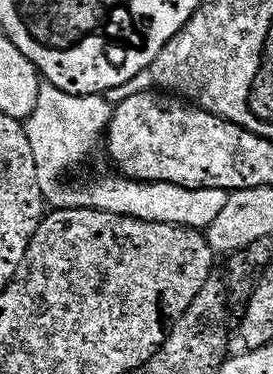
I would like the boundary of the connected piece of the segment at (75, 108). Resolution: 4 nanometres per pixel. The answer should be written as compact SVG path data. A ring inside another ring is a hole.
M43 83L38 89L38 101L32 114L24 121L32 155L36 158L36 174L42 197L47 205L67 208L99 208L105 212L124 214L161 224L185 224L188 228L205 230L224 210L229 192L219 188L181 188L175 184L155 184L132 180L113 174L107 180L98 180L91 188L65 188L62 179L69 168L82 164L103 143L110 125L112 104L105 95L73 96L64 90Z

